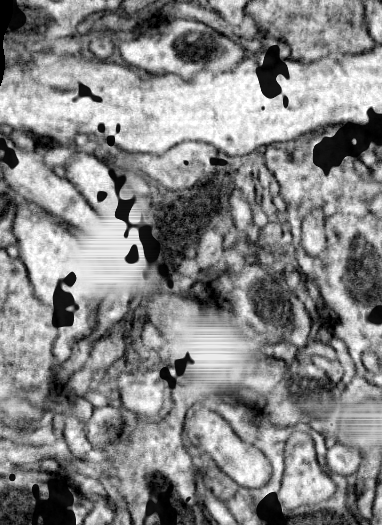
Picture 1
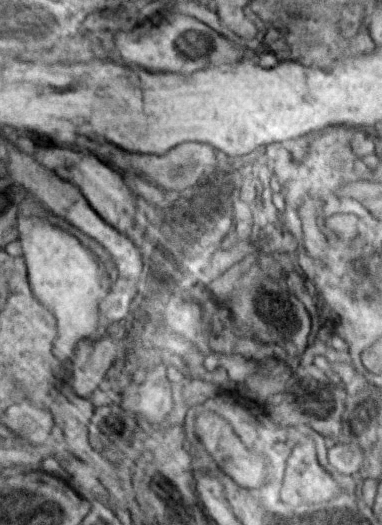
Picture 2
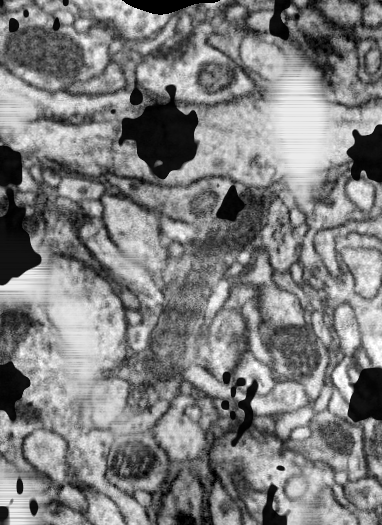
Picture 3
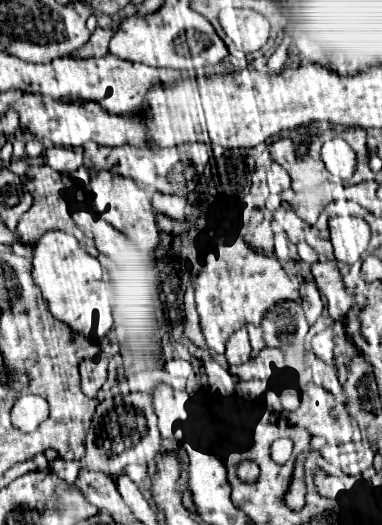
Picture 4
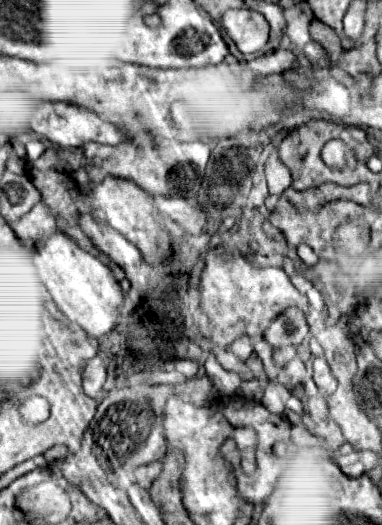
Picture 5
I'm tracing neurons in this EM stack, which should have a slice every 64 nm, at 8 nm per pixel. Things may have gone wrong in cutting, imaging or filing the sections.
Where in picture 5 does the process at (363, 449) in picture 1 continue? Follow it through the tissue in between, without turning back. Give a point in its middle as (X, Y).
(379, 387)

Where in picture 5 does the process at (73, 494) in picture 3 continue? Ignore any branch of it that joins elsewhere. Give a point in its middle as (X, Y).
(128, 432)

